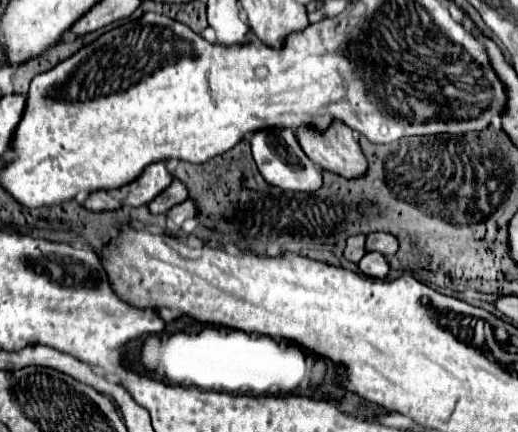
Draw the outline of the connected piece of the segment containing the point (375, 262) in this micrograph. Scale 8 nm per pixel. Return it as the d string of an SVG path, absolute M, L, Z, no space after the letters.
M367 253L361 261L359 261L359 269L369 275L369 277L377 277L383 279L389 273L389 263L381 253Z

